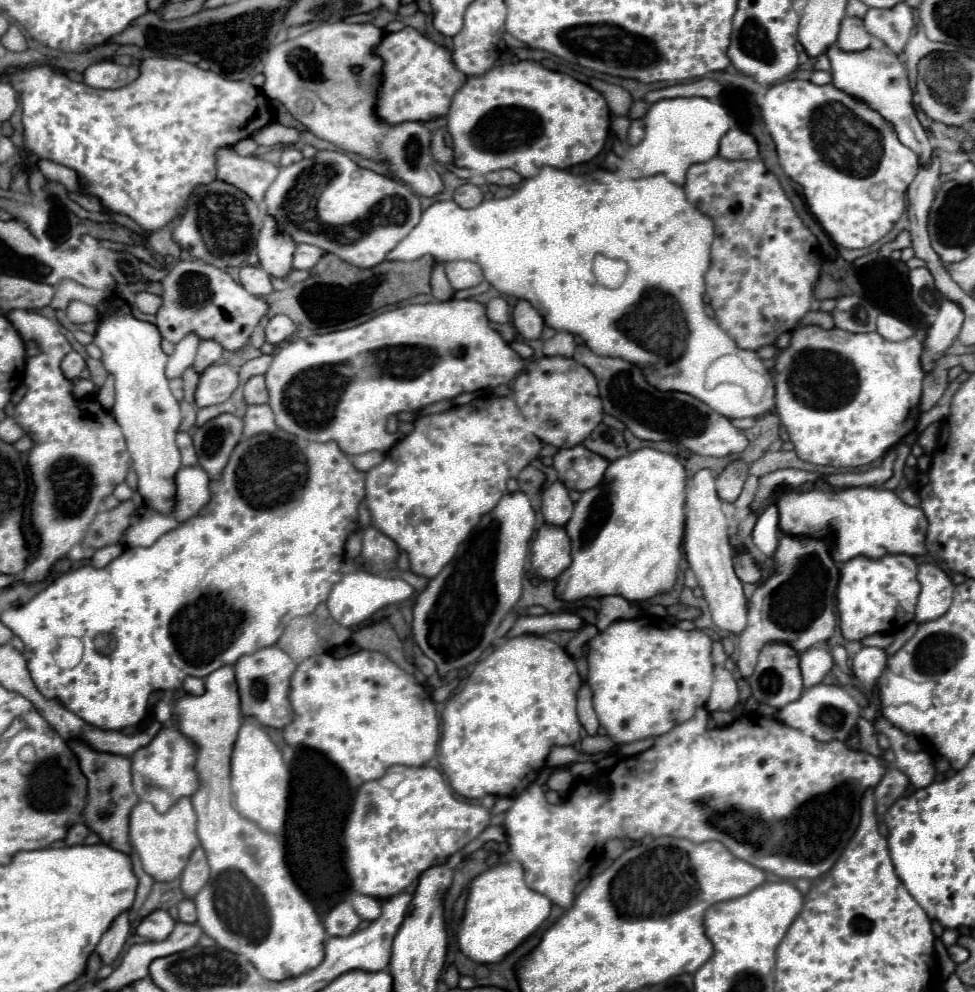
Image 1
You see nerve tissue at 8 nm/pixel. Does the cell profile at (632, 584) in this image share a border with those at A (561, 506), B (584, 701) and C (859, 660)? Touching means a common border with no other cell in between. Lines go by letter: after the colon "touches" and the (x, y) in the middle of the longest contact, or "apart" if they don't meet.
A: touches (571, 515)
B: apart
C: apart

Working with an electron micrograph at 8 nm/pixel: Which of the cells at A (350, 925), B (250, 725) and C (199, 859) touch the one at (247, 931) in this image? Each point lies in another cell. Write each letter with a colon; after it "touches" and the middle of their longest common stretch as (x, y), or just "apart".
A: touches (325, 930)
B: touches (253, 822)
C: touches (208, 869)

